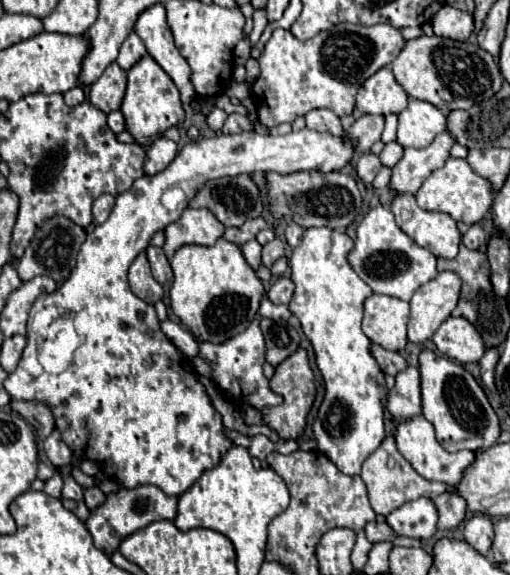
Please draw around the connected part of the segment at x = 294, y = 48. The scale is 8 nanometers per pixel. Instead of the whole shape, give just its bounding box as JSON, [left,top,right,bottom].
[251,23,405,127]

